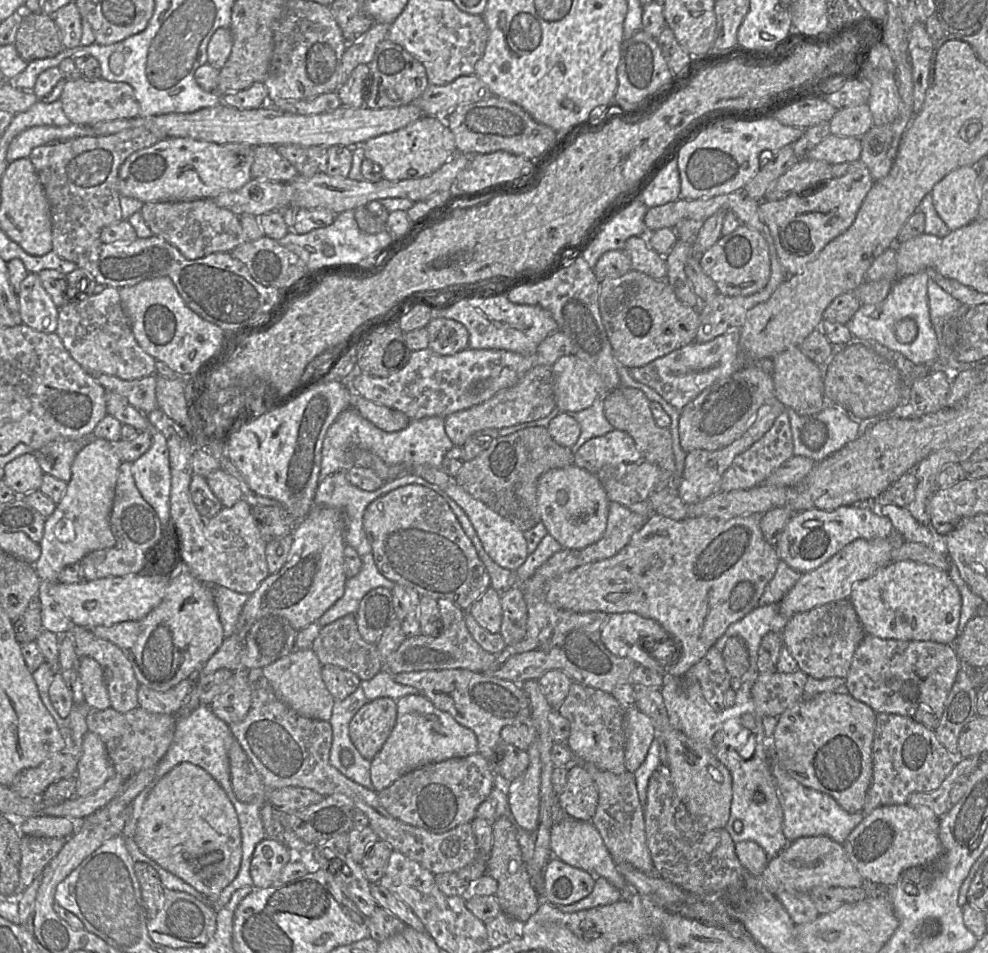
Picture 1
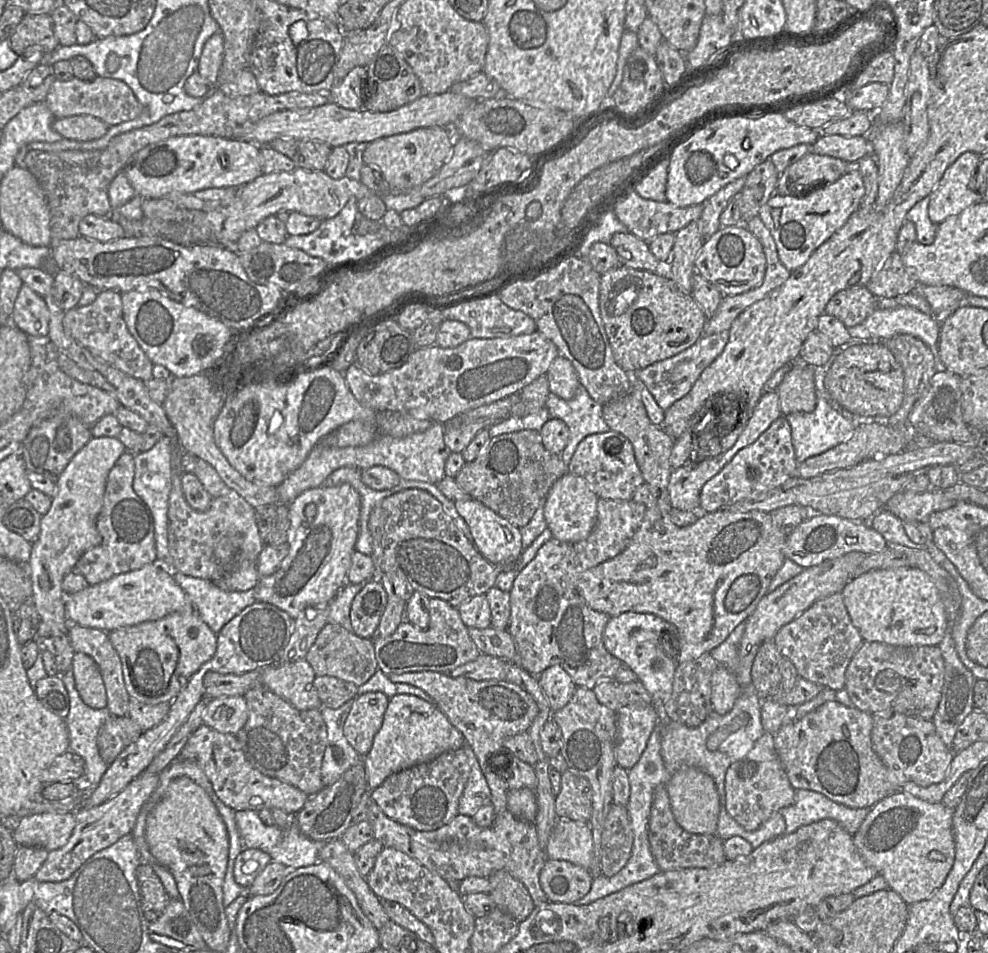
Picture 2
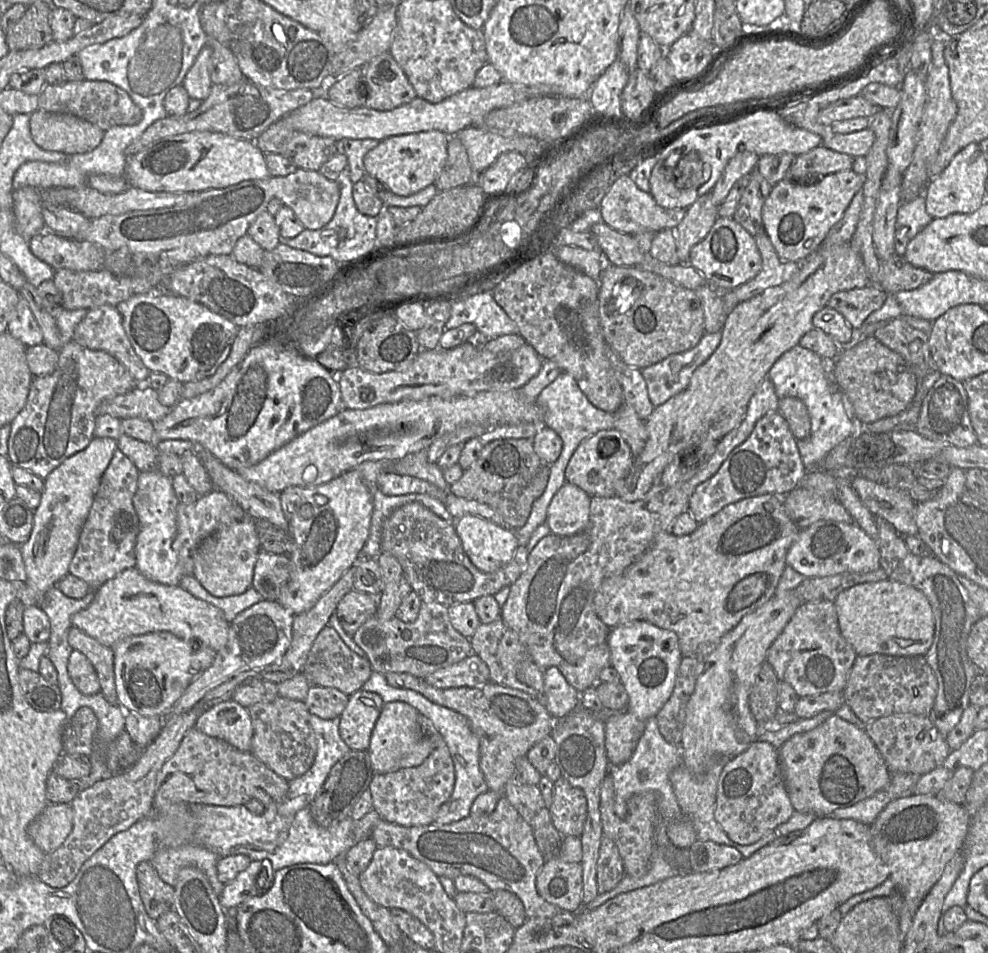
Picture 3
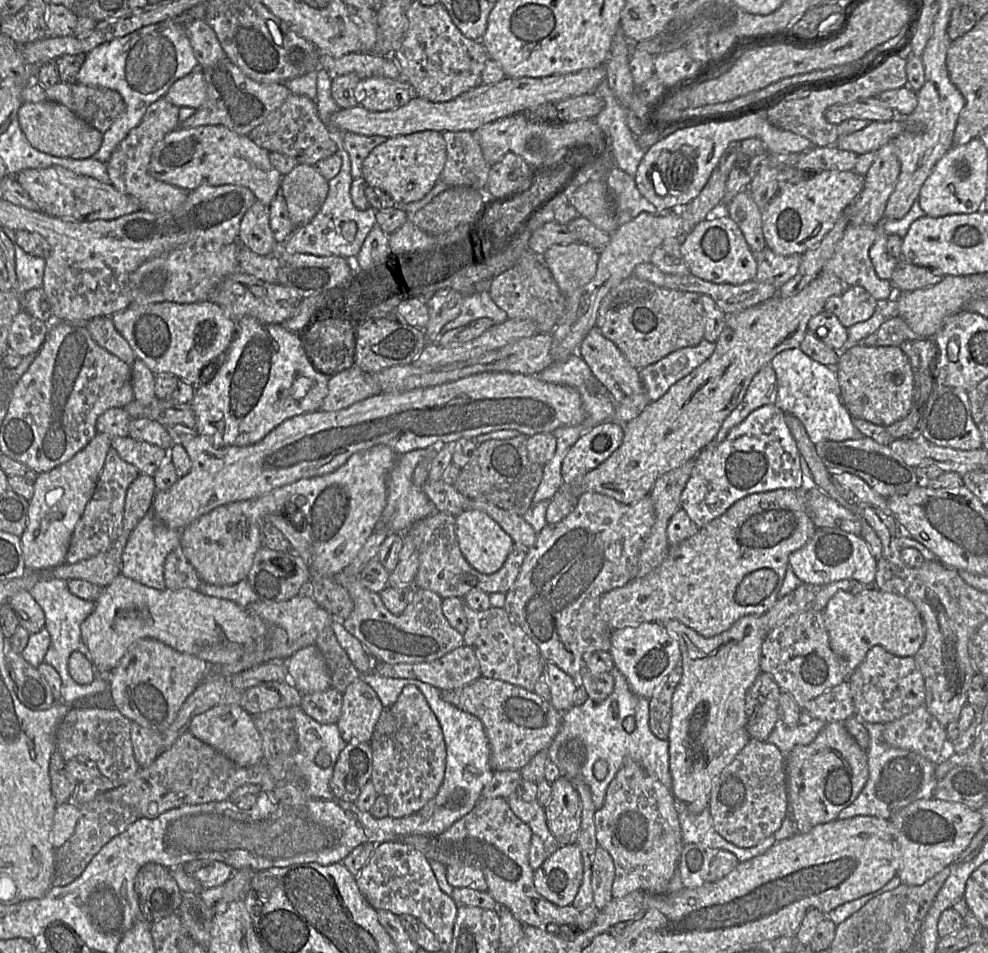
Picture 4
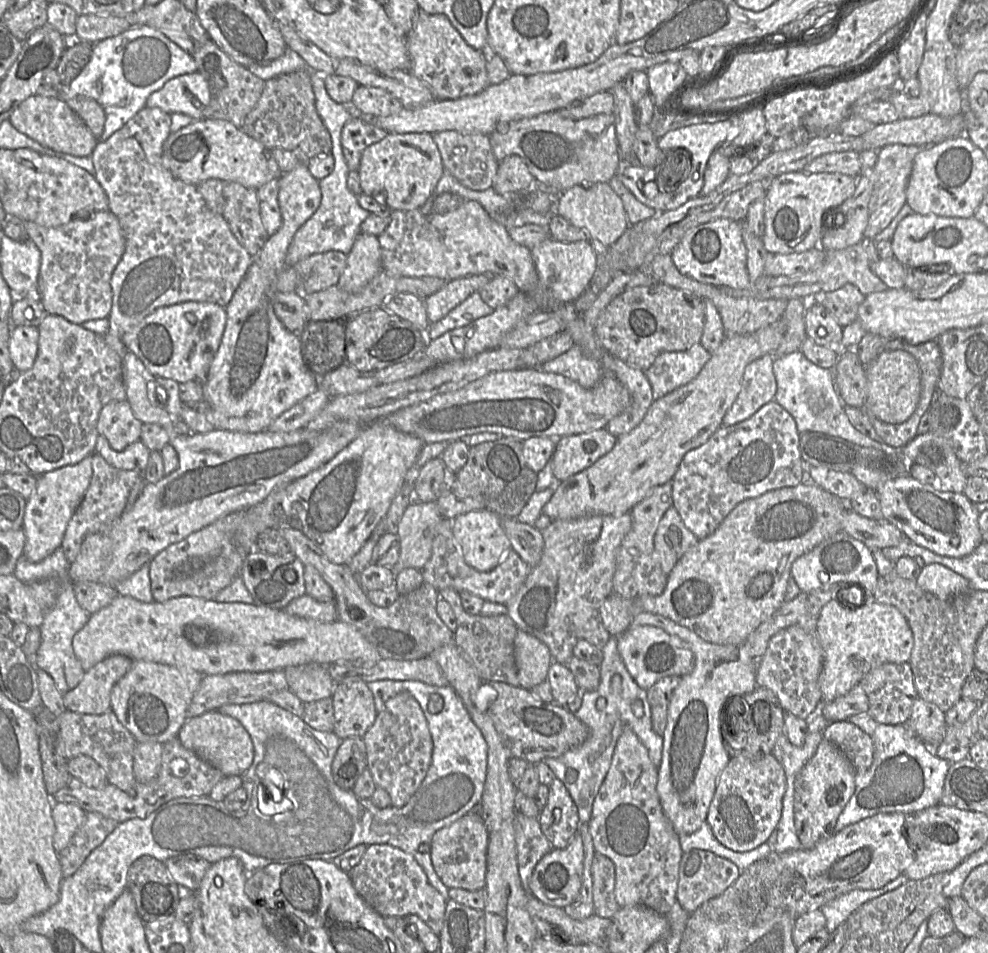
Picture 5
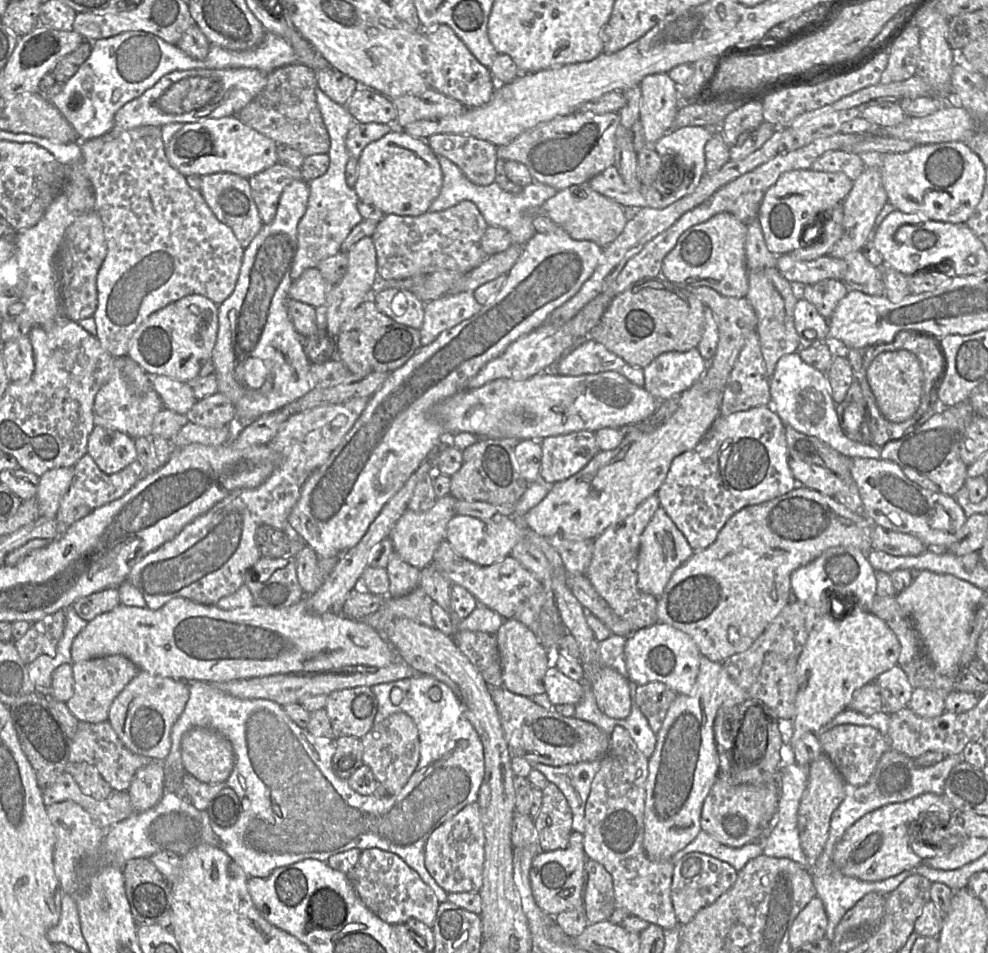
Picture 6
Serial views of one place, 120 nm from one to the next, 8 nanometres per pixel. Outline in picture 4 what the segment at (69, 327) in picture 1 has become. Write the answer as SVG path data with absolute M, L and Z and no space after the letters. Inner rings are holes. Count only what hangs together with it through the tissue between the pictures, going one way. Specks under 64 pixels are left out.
M95 317L86 323L86 327L98 345L116 355L130 367L133 365L137 357L127 340L117 331L112 317Z

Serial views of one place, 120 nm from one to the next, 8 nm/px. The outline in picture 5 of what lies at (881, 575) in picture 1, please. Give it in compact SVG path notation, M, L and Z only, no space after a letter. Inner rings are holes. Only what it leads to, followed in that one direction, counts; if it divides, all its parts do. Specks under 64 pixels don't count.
M840 590L821 608L814 635L823 651L823 665L818 678L823 702L830 702L845 695L877 664L904 663L910 659L914 638L902 613L892 605L876 602L872 596L857 605L859 601L862 601L862 598L862 590L854 596L849 596L846 591Z

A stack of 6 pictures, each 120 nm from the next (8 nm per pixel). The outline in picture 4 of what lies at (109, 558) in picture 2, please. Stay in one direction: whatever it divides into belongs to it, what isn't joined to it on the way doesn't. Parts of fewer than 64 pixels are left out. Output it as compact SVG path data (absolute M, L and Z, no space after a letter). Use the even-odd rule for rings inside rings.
M110 448L94 494L74 529L66 556L67 563L75 564L91 558L107 550L117 540L123 527L127 490L139 475L134 465L124 461L115 449Z

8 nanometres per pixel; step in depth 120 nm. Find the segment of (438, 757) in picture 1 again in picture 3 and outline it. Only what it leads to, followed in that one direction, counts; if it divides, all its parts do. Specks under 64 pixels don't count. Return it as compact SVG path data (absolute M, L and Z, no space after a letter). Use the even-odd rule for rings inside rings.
M400 701L385 703L373 728L368 754L375 774L394 772L422 764L433 750L432 740L420 726L419 713Z

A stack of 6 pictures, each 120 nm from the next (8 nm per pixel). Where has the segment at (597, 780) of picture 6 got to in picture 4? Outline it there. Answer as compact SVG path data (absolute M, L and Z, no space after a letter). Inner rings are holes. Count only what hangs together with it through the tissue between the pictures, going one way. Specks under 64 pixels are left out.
M626 759L609 784L604 804L595 812L594 822L597 844L610 854L615 867L613 899L634 891L668 893L683 848L679 804L670 789L638 763Z

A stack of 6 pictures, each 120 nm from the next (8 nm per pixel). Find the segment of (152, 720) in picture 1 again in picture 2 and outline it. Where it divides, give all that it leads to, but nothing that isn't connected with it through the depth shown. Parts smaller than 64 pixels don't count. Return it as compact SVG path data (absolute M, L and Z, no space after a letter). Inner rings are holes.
M111 715L100 727L97 744L100 756L109 766L130 744L135 742L144 731L128 715Z

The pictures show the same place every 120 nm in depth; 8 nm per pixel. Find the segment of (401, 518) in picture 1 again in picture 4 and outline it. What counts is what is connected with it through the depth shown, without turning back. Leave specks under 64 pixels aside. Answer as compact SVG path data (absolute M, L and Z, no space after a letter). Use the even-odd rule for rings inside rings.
M435 512L410 526L410 534L419 549L419 567L413 585L416 589L430 590L442 599L463 599L472 591L506 594L516 581L527 550L512 546L503 566L493 574L482 574L472 568L462 555L456 537L456 516L448 512Z

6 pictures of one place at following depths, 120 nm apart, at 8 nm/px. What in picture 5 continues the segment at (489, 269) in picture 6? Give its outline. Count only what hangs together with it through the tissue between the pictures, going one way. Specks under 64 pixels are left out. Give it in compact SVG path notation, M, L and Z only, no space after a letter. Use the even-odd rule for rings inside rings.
M476 274L447 281L442 289L425 299L427 315L430 323L444 318L451 310L466 300L473 292L479 291L490 281L491 276Z

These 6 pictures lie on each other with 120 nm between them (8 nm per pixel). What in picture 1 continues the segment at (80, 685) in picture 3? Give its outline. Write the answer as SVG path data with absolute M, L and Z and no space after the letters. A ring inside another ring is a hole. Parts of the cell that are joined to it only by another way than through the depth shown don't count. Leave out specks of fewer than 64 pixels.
M81 657L79 675L85 696L85 704L96 710L109 708L110 699L100 664L94 658Z

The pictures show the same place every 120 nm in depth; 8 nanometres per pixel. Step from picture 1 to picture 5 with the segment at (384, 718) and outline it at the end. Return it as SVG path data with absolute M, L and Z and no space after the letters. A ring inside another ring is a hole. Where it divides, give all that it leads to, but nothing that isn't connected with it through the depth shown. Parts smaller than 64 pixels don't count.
M342 679L333 693L334 730L341 739L363 737L377 716L373 694L361 679Z

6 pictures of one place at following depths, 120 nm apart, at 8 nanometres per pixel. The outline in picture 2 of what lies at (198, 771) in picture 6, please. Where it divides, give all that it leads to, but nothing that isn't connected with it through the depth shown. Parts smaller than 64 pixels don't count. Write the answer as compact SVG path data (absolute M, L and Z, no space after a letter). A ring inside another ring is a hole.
M245 696L210 699L203 715L203 724L218 732L236 735L248 720Z

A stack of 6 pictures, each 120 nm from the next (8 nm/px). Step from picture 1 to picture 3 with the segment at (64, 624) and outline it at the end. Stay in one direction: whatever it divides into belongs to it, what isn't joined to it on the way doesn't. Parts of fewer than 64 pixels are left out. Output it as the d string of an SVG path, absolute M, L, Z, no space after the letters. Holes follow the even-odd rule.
M94 437L85 449L64 460L44 479L41 502L33 511L34 519L31 535L25 543L20 545L27 573L25 583L31 589L31 594L28 596L36 604L39 605L43 595L53 586L57 586L58 582L69 573L71 560L77 549L80 533L89 515L101 477L117 448L117 440L113 438Z

